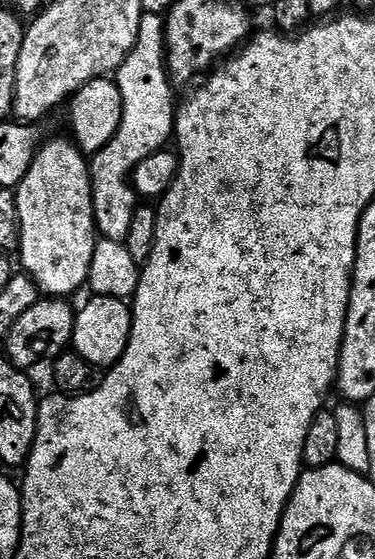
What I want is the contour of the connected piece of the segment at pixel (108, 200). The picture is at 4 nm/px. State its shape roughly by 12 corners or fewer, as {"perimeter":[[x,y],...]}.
{"perimeter":[[166,22],[116,74],[122,118],[90,161],[95,230],[125,242],[136,167],[174,137]]}

